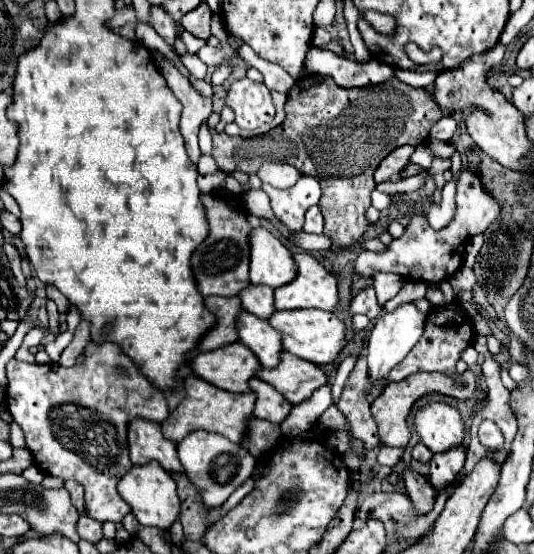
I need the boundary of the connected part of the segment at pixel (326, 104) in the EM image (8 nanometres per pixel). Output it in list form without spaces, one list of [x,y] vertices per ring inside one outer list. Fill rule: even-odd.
[[[305,75],[297,79],[287,95],[285,113],[287,117],[279,127],[259,137],[245,139],[245,137],[227,137],[225,133],[217,133],[213,137],[213,159],[217,161],[219,169],[225,173],[243,171],[247,175],[257,175],[259,167],[265,161],[275,161],[275,163],[279,161],[279,163],[291,163],[303,175],[317,177],[323,191],[319,199],[319,209],[325,217],[323,233],[325,237],[331,239],[333,247],[353,247],[371,229],[371,223],[367,221],[365,213],[371,207],[369,193],[375,189],[373,173],[379,167],[379,163],[385,159],[385,155],[405,143],[409,145],[423,143],[429,137],[433,123],[437,123],[437,119],[443,117],[439,105],[425,89],[409,87],[401,83],[397,77],[391,77],[389,81],[375,87],[343,89],[331,77],[325,75]]]

